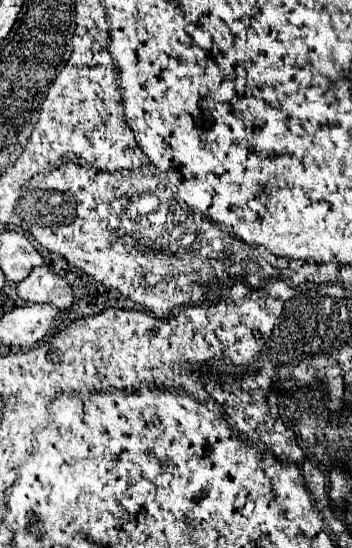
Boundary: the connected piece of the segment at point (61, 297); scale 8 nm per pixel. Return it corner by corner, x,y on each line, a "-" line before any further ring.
47,265
35,267
31,275
17,285
17,295
29,303
51,303
59,309
73,305
73,289
63,277
47,271

